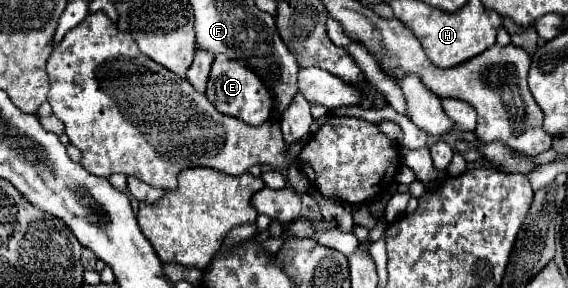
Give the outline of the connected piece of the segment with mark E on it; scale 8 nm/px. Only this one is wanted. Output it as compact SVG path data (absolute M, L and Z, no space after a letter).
M229 58L213 60L213 70L209 74L205 96L221 114L235 116L235 118L243 120L245 124L257 126L271 118L271 110L273 110L271 94L267 94L263 82L259 82L259 78L255 78L255 72L247 70L245 66L239 66L239 62L231 62Z

